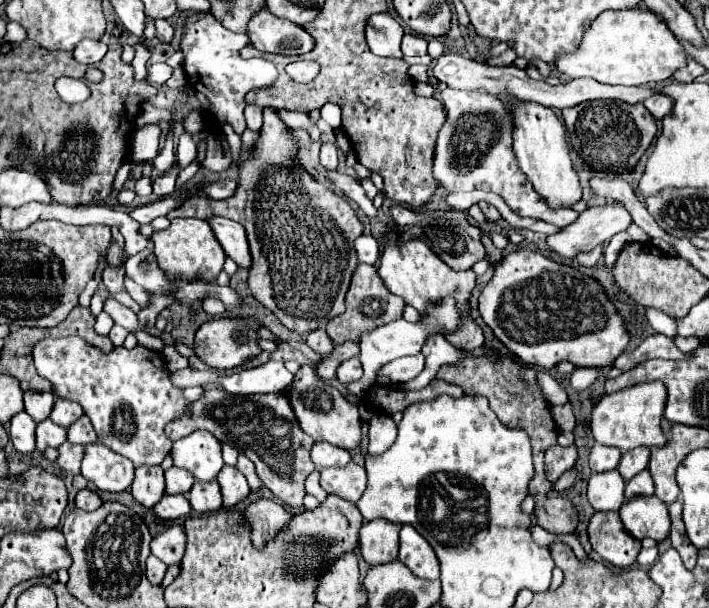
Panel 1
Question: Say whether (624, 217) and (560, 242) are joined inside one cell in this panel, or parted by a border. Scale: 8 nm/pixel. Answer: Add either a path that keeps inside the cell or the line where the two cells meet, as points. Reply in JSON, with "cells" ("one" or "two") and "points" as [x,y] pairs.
{"cells":"one","points":[[592,219]]}

